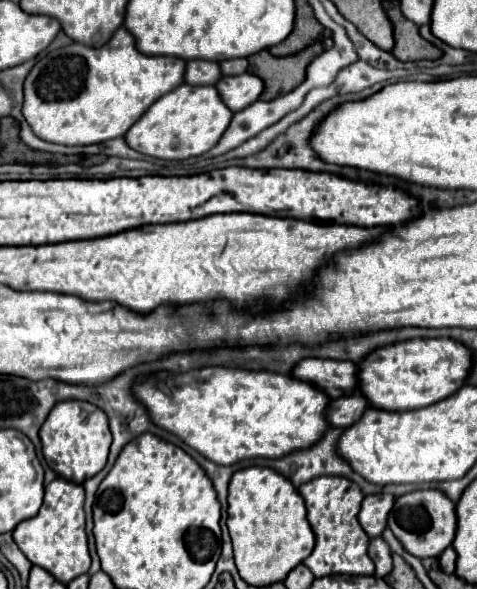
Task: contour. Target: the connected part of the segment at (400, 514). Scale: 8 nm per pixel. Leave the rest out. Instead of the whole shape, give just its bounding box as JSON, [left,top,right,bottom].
[388,490,456,558]

